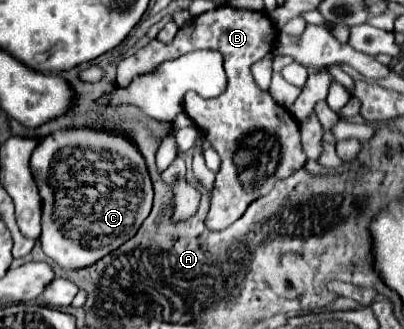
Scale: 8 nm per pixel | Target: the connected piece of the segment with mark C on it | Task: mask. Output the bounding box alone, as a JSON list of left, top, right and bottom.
[30,128,153,268]

